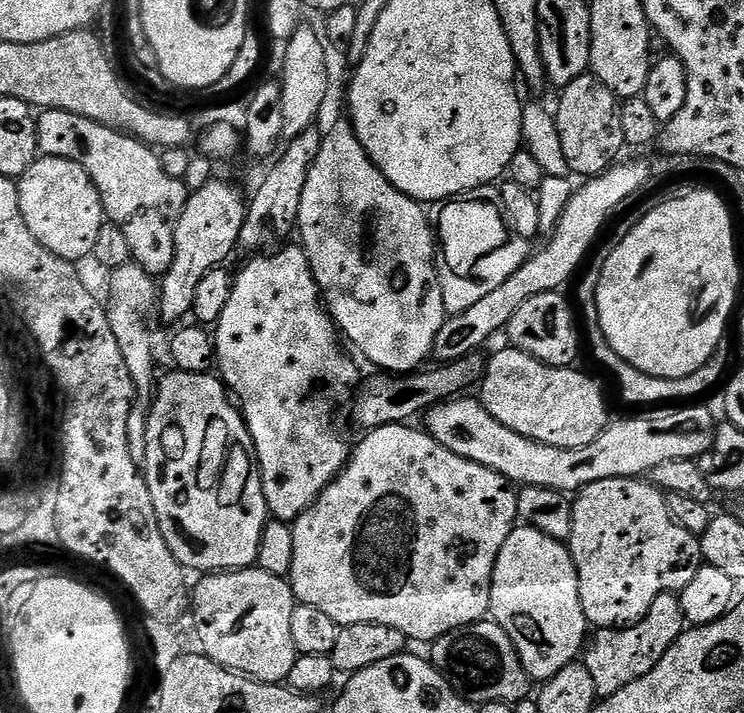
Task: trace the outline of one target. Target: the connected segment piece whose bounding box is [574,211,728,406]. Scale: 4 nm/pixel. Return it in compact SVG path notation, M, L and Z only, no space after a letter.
M639 211L628 212L621 220L613 219L607 225L606 231L595 245L582 275L575 281L575 284L577 284L574 304L578 309L583 331L586 333L587 347L588 344L592 347L593 358L616 379L616 384L620 387L620 396L626 403L644 404L640 406L668 406L673 402L692 402L695 401L692 400L695 396L706 395L716 383L719 385L725 379L726 371L724 372L724 367L728 364L728 356L724 353L724 350L717 350L708 359L706 366L694 370L694 374L690 374L686 378L654 378L650 374L642 374L642 370L638 370L634 366L630 366L622 358L618 358L618 354L614 354L614 350L606 342L606 338L600 329L600 319L596 313L596 291L598 290L598 278L602 278L602 266L606 262L606 258L610 258L610 254L614 254L614 246L618 246L618 242L622 242L622 238L626 238L626 234L630 234L630 230L634 230L634 226L638 226L640 218L641 213Z

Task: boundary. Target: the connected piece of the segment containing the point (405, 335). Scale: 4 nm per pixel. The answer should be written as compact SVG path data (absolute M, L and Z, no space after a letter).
M347 119L340 120L329 132L323 133L318 158L308 171L306 186L302 190L302 206L300 207L300 219L298 221L298 243L303 248L306 258L312 267L312 277L320 288L322 303L328 310L329 316L342 333L343 339L349 345L353 344L370 363L373 369L383 370L388 374L412 374L421 367L420 364L427 356L433 355L436 346L436 335L442 330L446 319L444 310L444 295L440 285L440 273L438 271L438 241L434 235L433 225L428 224L428 216L424 213L425 205L418 200L412 200L406 194L402 194L391 182L376 169L371 158L366 154L364 147L358 142L356 132Z

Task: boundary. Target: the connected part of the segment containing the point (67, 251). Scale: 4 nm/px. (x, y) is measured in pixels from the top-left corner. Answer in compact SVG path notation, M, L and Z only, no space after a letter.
M41 155L19 177L16 189L22 218L43 248L73 262L93 255L106 217L90 174L86 174L78 162Z

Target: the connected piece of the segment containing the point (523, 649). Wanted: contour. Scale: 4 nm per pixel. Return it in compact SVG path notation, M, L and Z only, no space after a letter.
M527 526L513 528L498 554L488 610L491 619L514 642L518 658L532 682L554 678L558 670L573 663L581 655L590 632L578 594L578 574L567 543Z

